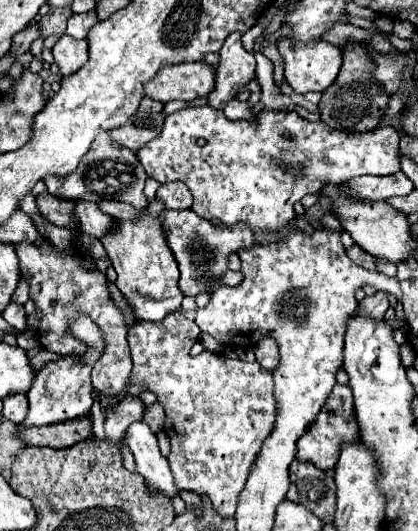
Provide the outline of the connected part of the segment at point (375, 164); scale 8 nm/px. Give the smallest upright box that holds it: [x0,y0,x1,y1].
[136,105,400,235]

